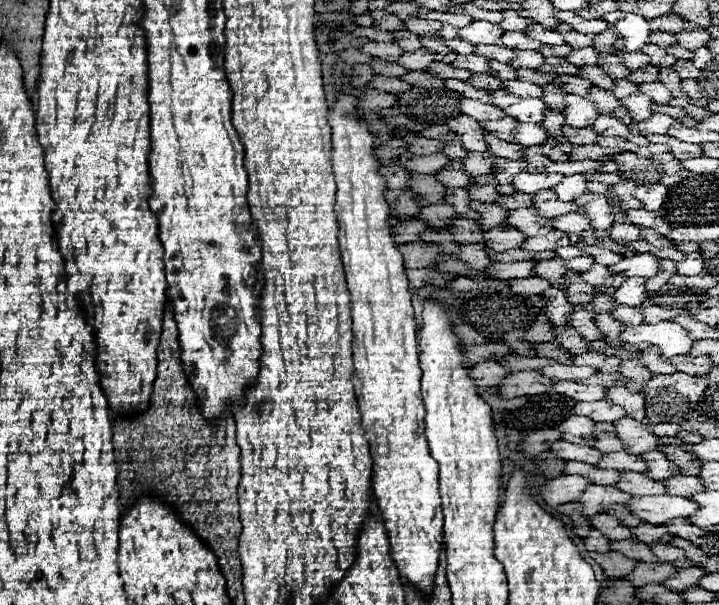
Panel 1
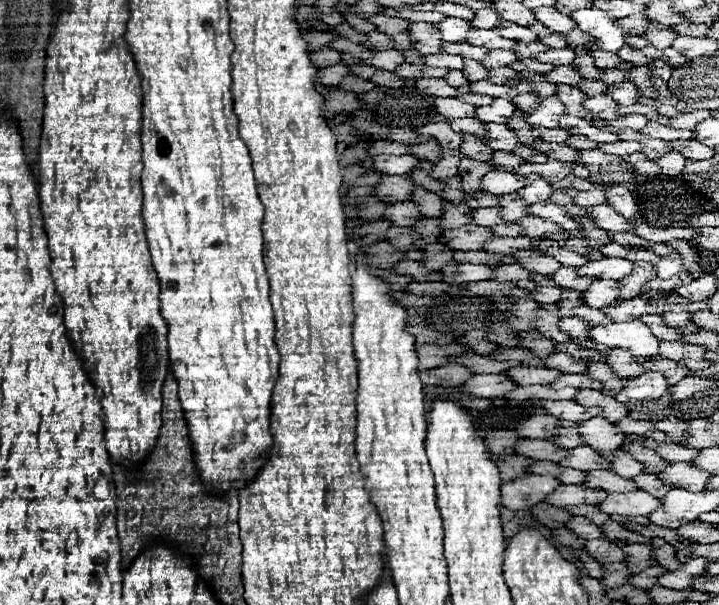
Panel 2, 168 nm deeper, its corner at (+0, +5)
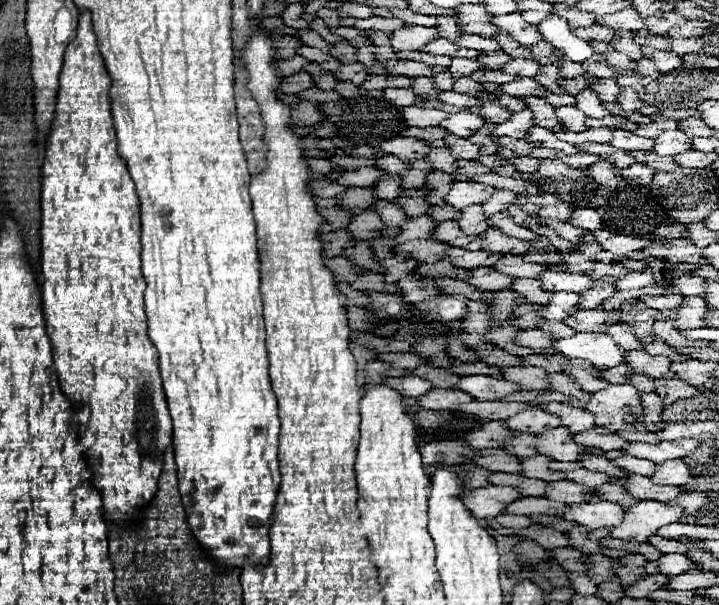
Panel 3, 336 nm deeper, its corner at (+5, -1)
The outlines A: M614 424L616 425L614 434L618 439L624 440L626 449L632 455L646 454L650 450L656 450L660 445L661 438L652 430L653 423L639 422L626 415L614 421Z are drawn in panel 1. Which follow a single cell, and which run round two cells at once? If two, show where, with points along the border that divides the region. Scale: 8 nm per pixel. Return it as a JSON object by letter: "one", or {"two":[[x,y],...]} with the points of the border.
{"A":"one"}

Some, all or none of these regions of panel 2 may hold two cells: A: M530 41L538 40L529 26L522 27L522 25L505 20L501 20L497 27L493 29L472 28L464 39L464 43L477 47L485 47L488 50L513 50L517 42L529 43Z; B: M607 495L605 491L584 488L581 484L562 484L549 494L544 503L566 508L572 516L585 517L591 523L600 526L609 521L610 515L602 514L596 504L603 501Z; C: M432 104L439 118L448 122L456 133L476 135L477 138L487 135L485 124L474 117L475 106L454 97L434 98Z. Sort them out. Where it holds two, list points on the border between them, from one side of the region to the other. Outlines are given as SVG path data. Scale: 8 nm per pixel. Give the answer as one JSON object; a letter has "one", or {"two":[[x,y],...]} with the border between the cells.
{"A":{"two":[[496,27],[496,30],[502,36],[518,41]]},"B":{"two":[[595,506],[590,503],[584,503],[566,508]]},"C":{"two":[[473,117],[453,117],[450,119],[445,117],[443,119]]}}

